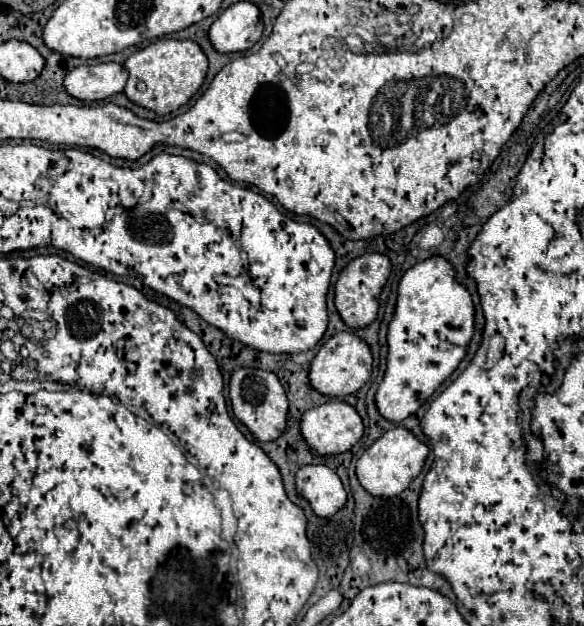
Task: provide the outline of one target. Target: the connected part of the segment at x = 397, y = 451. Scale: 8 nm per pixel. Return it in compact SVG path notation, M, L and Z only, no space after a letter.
M394 427L366 449L366 453L356 463L356 475L362 487L374 497L396 497L420 475L426 457L428 445L424 441L414 437L412 431L404 427Z

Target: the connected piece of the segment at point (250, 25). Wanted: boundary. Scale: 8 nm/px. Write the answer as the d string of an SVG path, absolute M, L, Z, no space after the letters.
M238 1L228 7L210 27L210 41L220 53L250 49L264 31L260 9L254 3Z

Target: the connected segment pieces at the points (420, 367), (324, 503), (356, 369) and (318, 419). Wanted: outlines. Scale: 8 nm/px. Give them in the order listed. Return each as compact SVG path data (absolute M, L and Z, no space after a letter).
M434 255L408 269L400 281L394 319L388 325L388 367L376 391L378 411L388 421L400 423L416 413L466 355L474 335L474 303L454 277L452 263Z
M304 465L296 473L296 487L320 517L334 515L348 499L340 477L328 465Z
M350 331L336 333L320 347L320 351L312 361L312 367L310 367L312 387L328 397L346 397L350 393L356 393L370 379L372 363L374 363L374 357L372 357L370 345L364 339L360 339Z
M328 401L302 415L302 435L320 455L348 451L364 435L364 423L356 407L344 401Z

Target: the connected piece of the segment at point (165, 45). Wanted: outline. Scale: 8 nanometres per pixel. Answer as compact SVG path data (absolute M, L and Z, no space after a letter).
M158 39L148 47L132 53L124 61L124 67L130 71L124 87L128 99L156 111L158 115L166 115L186 105L190 97L202 87L208 71L208 59L200 45L192 39Z

